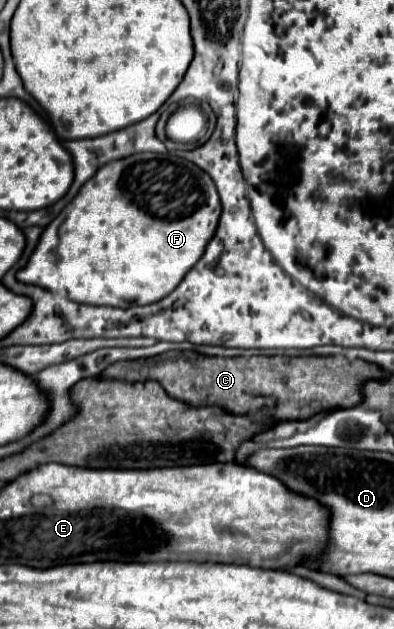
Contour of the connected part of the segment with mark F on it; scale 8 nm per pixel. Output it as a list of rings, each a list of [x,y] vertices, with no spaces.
[[[136,153],[130,155],[126,159],[118,159],[114,163],[108,163],[106,167],[100,167],[96,171],[96,175],[84,183],[82,191],[74,197],[74,201],[44,229],[40,243],[36,247],[36,251],[30,257],[30,263],[16,273],[16,277],[22,283],[32,283],[32,285],[40,285],[44,289],[50,289],[54,293],[64,293],[70,299],[74,299],[76,303],[86,303],[86,305],[110,305],[110,307],[134,307],[134,305],[150,305],[154,301],[160,301],[162,297],[166,297],[168,293],[172,293],[178,283],[184,279],[184,275],[200,261],[200,257],[206,251],[208,241],[214,237],[216,227],[218,227],[218,219],[222,213],[222,205],[220,205],[220,197],[218,191],[214,187],[214,181],[210,179],[210,175],[206,171],[202,171],[198,165],[174,155],[162,155],[162,153]]]

